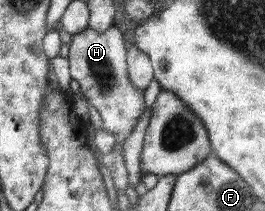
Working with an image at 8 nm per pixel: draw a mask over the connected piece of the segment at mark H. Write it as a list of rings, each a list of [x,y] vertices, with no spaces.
[[[110,26],[105,32],[97,32],[87,27],[83,32],[72,35],[69,44],[70,75],[80,84],[80,92],[101,115],[106,132],[111,132],[118,140],[113,150],[120,150],[123,156],[123,141],[135,130],[139,118],[146,108],[144,90],[135,86],[128,75],[127,48],[121,30]]]

